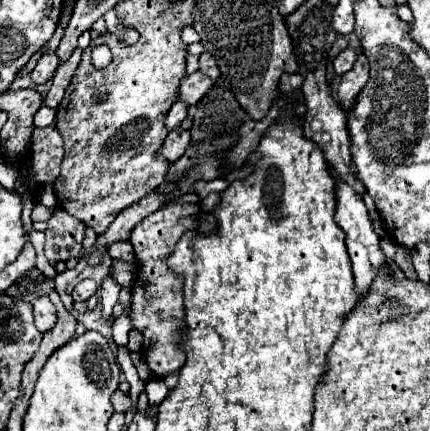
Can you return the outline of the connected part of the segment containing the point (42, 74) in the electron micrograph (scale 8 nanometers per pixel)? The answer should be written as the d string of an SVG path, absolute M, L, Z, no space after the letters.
M47 52L39 58L35 70L31 72L31 80L35 84L45 84L49 78L53 78L55 72L55 64L59 64L59 56L55 52Z

